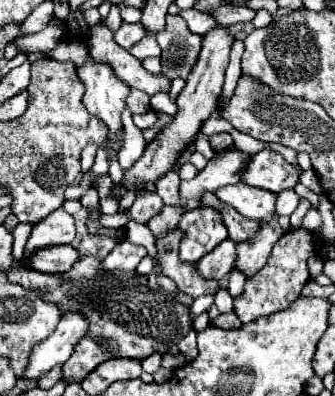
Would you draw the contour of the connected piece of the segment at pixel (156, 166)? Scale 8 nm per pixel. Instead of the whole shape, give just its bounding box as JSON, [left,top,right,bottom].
[124,25,234,191]

